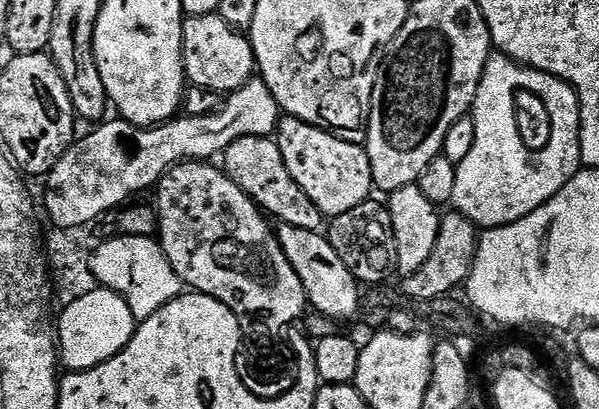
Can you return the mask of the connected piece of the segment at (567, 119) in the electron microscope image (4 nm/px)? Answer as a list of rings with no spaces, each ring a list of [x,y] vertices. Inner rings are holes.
[[[501,52],[491,53],[484,68],[484,76],[480,80],[480,88],[476,88],[472,117],[476,124],[476,140],[472,144],[472,152],[468,152],[468,156],[464,156],[464,160],[457,163],[451,203],[457,213],[483,231],[495,230],[516,220],[524,220],[524,216],[536,212],[536,208],[552,200],[552,196],[556,196],[556,192],[560,192],[560,188],[564,188],[564,184],[568,184],[568,180],[575,178],[579,170],[583,169],[580,144],[582,106],[578,103],[578,91],[555,74],[546,74],[542,70],[523,66],[521,62],[516,62]],[[518,90],[535,94],[546,105],[546,114],[550,117],[550,139],[547,140],[546,147],[535,154],[526,147],[526,142],[518,131],[518,118],[514,115],[514,97],[517,96]]]

